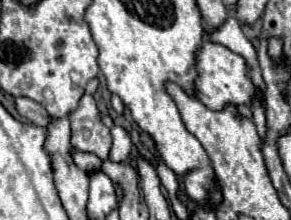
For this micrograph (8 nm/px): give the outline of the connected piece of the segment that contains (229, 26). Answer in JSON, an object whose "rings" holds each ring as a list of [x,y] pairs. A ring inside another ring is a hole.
{"rings":[[[229,17],[219,31],[203,33],[203,37],[209,41],[215,41],[215,43],[221,43],[227,49],[233,49],[233,53],[239,53],[241,57],[245,57],[245,61],[249,61],[249,67],[253,69],[253,81],[257,81],[257,87],[261,87],[261,89],[265,87],[263,77],[261,77],[261,69],[257,65],[257,53],[255,53],[253,45],[247,41],[247,37],[243,35],[241,25],[235,17]]]}

